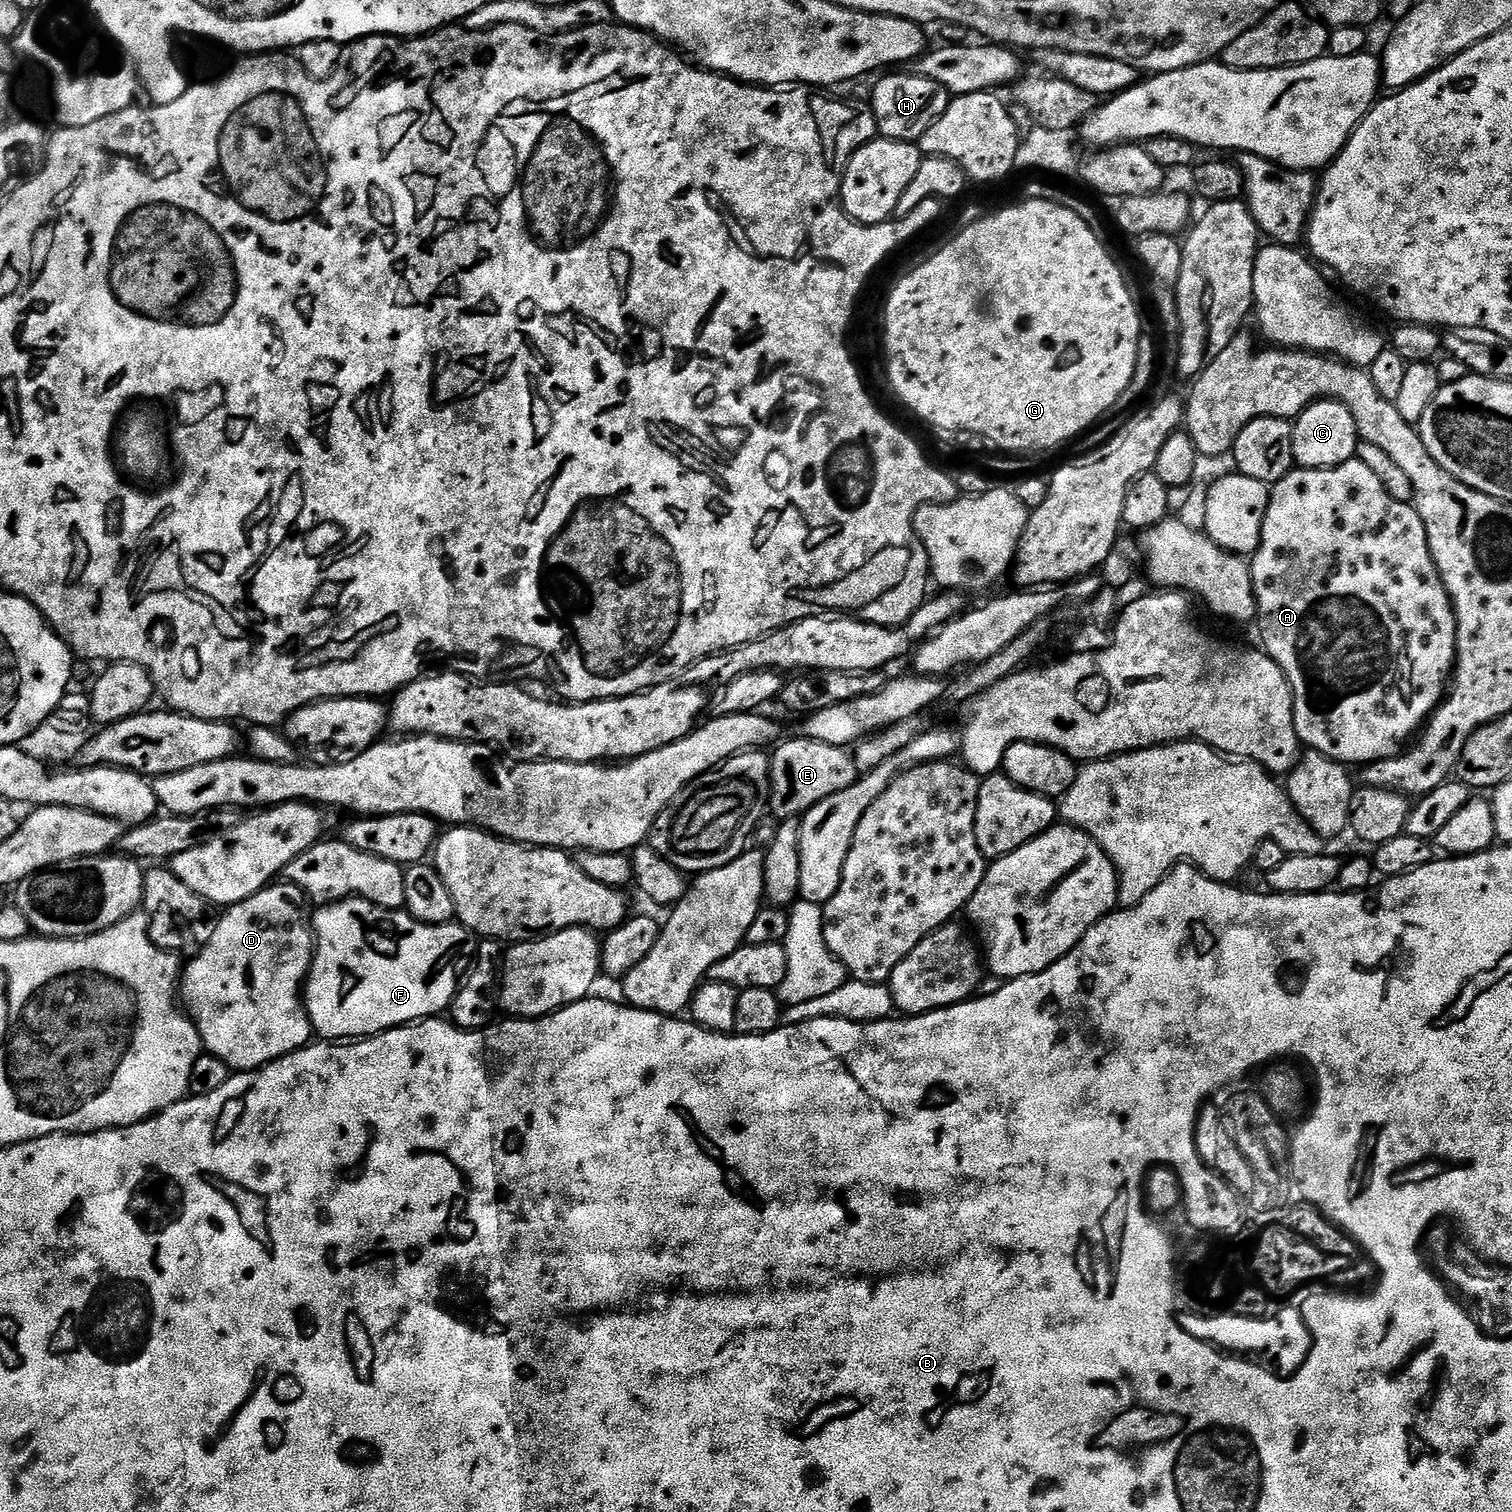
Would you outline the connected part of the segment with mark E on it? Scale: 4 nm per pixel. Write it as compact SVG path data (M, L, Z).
M807 738L800 740L781 739L771 749L768 762L768 802L769 813L776 815L777 821L803 818L818 802L854 786L858 779L855 757L848 748L830 746Z

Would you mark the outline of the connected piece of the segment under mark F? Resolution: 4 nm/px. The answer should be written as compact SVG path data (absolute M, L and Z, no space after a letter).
M355 898L325 904L315 911L310 916L314 933L312 969L302 995L312 1031L321 1041L355 1042L389 1032L391 1028L439 1017L451 1009L456 991L476 955L477 941L463 924L423 924L407 911L379 908L377 904Z

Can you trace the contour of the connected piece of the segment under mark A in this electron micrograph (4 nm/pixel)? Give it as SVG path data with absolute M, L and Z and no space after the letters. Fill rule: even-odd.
M1353 458L1337 468L1297 467L1287 472L1277 484L1271 485L1266 518L1262 522L1262 538L1250 563L1256 595L1256 620L1260 624L1260 636L1264 639L1262 648L1274 662L1278 662L1286 674L1288 685L1292 687L1294 726L1301 745L1345 766L1367 766L1400 755L1444 699L1452 669L1456 667L1456 615L1446 586L1438 574L1438 566L1434 566L1426 526L1415 507L1398 502L1398 498L1390 498L1386 486L1378 482L1378 477L1361 460Z

